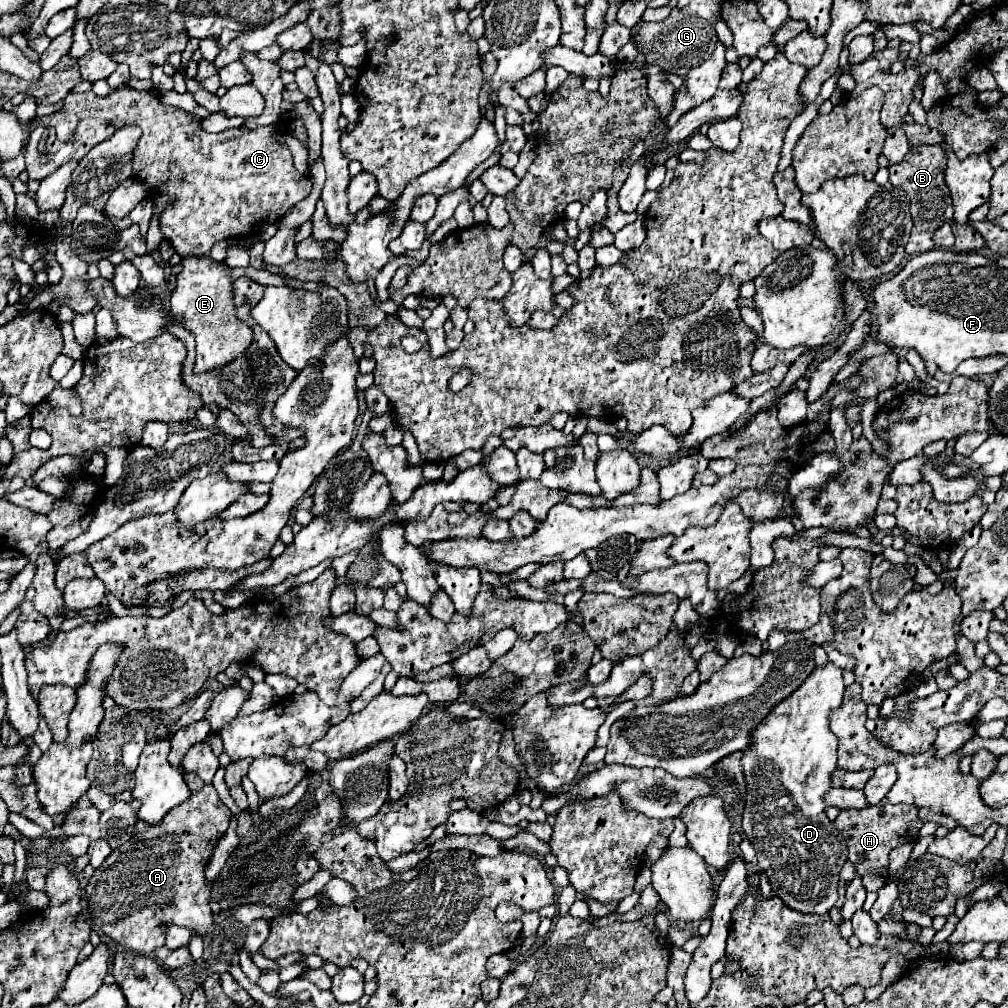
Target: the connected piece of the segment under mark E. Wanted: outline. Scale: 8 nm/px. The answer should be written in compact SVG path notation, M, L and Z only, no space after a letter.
M186 257L182 259L182 271L178 273L178 285L172 291L170 311L184 315L186 329L196 337L196 365L194 373L216 369L230 363L252 343L252 329L236 317L234 305L234 279L228 273L226 263L218 263L212 257Z

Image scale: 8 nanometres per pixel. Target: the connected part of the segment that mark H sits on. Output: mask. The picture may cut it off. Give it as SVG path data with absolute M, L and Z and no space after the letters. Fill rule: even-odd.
M882 799L878 805L854 811L844 809L836 817L836 827L842 833L848 845L848 861L856 865L858 875L862 877L862 885L867 892L877 892L882 885L888 883L888 853L902 845L902 841L916 841L922 821L918 819L918 809L912 805L890 805Z

